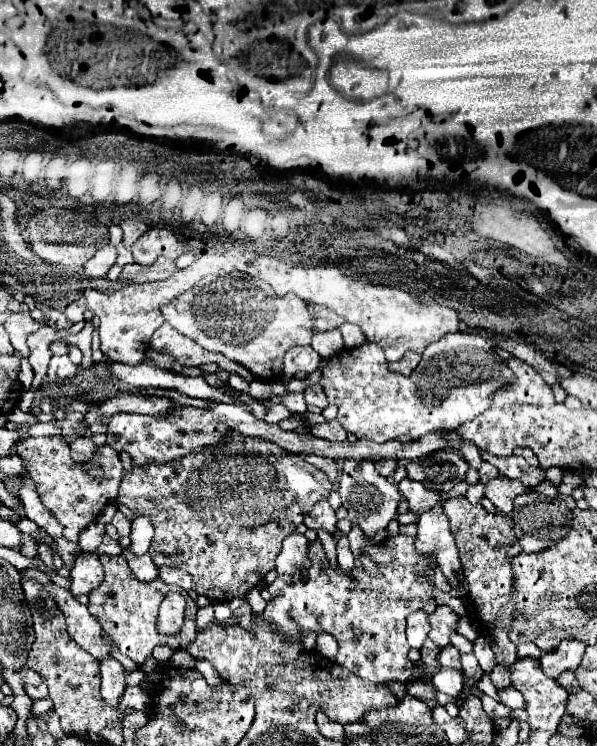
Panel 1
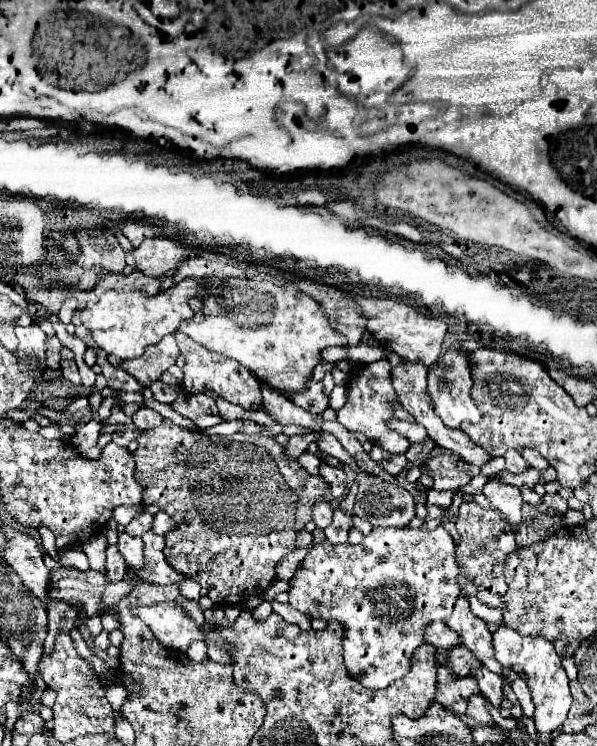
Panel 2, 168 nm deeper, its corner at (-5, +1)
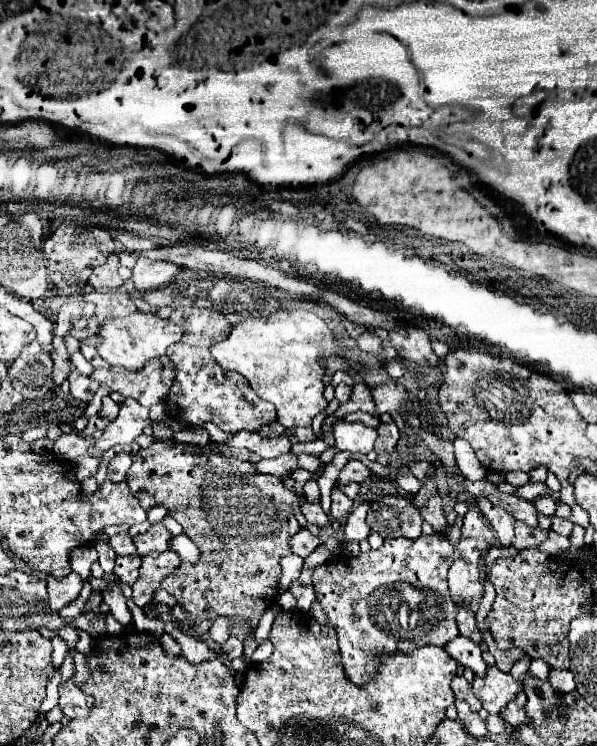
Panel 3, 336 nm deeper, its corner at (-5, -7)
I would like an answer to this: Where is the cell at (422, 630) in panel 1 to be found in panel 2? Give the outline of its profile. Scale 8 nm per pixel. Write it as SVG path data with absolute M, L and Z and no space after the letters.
M430 622L430 626L424 630L424 642L430 642L436 648L450 648L460 644L458 634L444 626L444 622Z

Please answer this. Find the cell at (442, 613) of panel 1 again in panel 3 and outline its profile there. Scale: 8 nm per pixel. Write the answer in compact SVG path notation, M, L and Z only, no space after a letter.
M464 604L460 606L460 610L458 610L458 614L456 614L456 620L458 620L458 630L460 630L462 636L474 640L482 650L488 650L486 644L482 642L482 632L480 632L478 626L476 626L474 614L470 614L470 610L466 610Z

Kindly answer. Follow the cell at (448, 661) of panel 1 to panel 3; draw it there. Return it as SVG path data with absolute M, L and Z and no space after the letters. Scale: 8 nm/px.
M524 692L518 694L518 698L516 698L514 702L510 702L510 704L502 710L504 720L506 720L508 724L512 724L512 726L518 726L518 724L530 724L530 716L526 714L526 708L524 708L526 702L528 702L526 694L524 694Z

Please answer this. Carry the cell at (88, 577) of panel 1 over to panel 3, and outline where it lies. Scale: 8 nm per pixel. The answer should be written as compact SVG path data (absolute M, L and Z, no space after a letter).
M132 554L132 556L118 556L116 558L116 568L114 572L120 576L120 580L124 584L134 584L138 580L138 570L142 566L142 556L140 554Z

